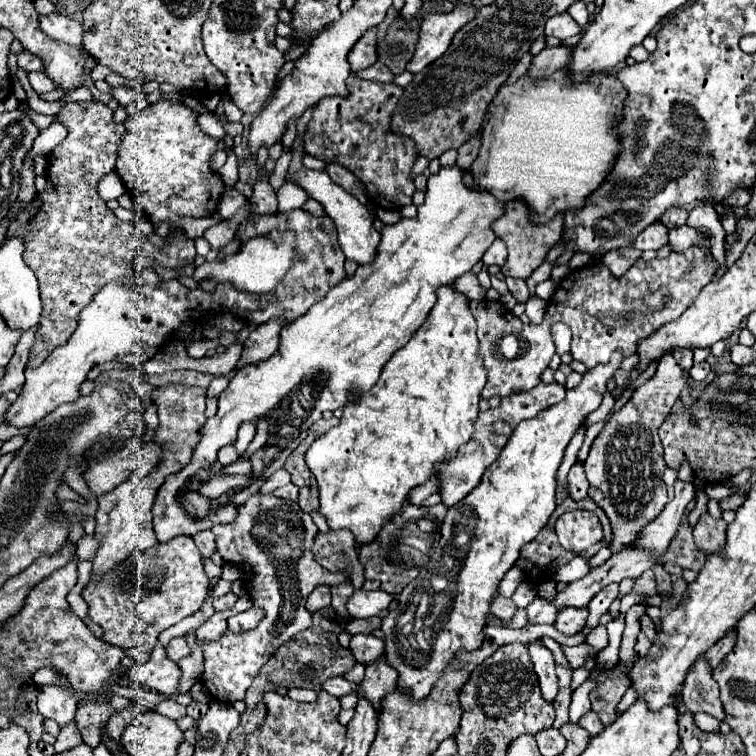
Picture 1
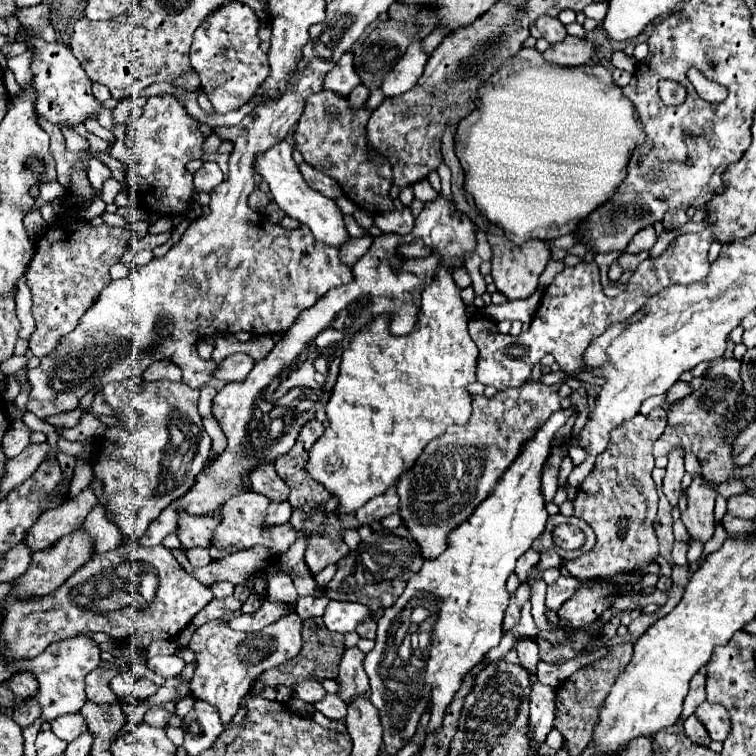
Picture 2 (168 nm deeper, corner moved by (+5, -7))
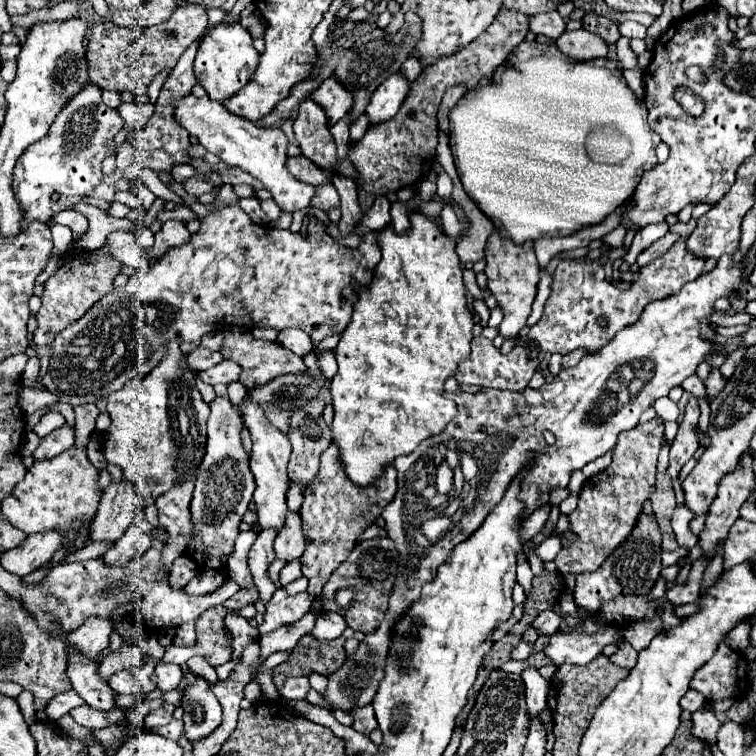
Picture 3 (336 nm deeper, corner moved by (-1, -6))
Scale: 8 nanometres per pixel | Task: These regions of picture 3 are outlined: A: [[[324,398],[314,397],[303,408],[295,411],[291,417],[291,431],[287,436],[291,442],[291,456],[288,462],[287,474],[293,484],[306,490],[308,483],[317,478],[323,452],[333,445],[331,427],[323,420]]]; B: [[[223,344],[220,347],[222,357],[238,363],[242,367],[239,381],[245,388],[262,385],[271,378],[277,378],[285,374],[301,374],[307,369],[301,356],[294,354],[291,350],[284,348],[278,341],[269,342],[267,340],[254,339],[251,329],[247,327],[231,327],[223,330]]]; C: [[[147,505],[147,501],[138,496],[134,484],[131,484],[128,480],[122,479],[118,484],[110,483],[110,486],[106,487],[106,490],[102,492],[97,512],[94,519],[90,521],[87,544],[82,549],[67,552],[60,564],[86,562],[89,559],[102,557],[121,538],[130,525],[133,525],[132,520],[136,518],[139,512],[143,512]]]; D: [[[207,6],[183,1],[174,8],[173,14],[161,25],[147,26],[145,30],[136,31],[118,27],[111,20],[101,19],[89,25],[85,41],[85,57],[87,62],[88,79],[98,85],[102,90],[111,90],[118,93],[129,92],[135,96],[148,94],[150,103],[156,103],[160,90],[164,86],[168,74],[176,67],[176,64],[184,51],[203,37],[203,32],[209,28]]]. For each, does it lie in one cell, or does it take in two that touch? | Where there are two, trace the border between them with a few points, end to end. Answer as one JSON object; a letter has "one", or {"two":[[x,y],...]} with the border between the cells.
{"A":"one","B":"one","C":{"two":[[87,541],[110,541],[113,544]]},"D":{"two":[[171,70],[164,69],[147,86],[147,92]]}}

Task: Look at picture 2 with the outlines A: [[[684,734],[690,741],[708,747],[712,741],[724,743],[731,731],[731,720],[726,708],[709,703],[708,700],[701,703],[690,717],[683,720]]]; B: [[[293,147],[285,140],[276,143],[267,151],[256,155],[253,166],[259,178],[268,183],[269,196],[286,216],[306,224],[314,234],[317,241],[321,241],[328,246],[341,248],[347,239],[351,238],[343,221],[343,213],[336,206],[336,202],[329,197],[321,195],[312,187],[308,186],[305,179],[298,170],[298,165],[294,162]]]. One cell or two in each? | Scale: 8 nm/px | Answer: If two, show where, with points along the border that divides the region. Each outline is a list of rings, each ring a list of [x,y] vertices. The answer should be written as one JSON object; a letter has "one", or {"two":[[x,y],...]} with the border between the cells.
{"A":{"two":[[693,713],[703,724],[712,740]]},"B":"one"}

